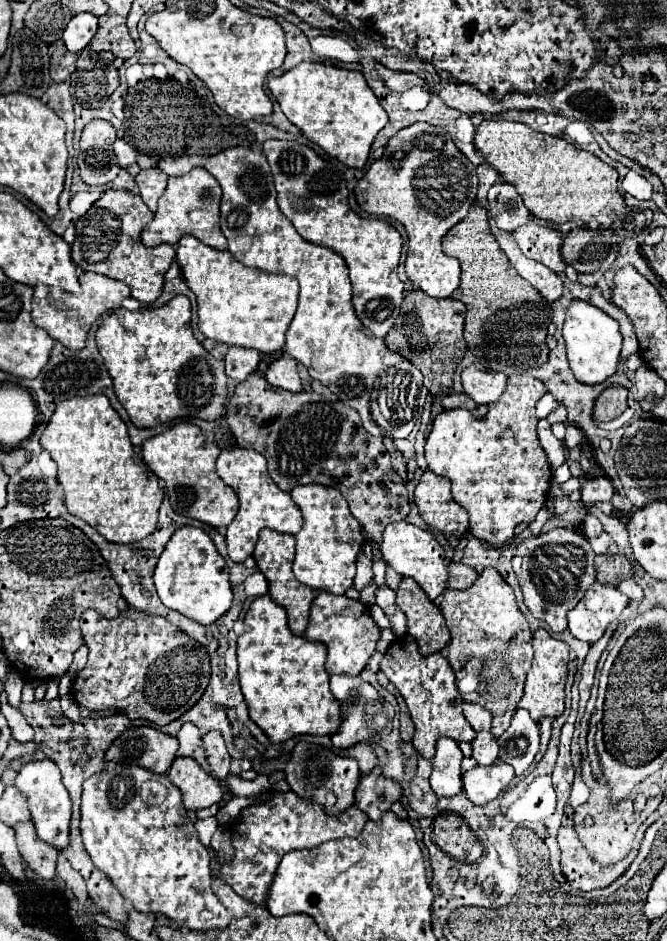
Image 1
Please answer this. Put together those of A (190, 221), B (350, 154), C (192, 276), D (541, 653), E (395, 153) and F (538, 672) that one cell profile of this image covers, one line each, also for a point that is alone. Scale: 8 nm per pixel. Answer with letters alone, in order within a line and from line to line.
A
B
C
D F
E

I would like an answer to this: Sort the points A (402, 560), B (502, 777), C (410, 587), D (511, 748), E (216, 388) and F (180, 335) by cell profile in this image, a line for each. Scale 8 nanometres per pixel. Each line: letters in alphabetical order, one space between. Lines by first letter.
A
B
C
D
E F

